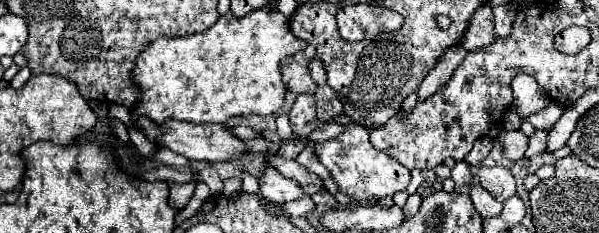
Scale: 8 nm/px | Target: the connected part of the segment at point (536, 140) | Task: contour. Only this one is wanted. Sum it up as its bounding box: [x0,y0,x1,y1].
[527,131,547,151]

